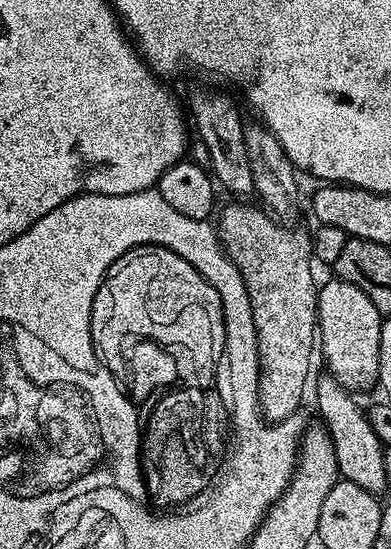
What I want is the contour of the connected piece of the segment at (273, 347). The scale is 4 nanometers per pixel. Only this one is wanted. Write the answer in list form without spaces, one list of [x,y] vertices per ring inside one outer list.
[[[229,205],[215,221],[217,238],[220,239],[225,253],[235,263],[243,283],[247,283],[247,295],[251,295],[251,315],[257,336],[259,355],[259,391],[257,404],[266,421],[276,423],[294,416],[305,397],[305,384],[309,381],[309,364],[315,357],[315,338],[317,327],[318,282],[313,282],[313,247],[310,234],[301,233],[296,237],[292,228],[278,223],[264,208],[253,205]]]

